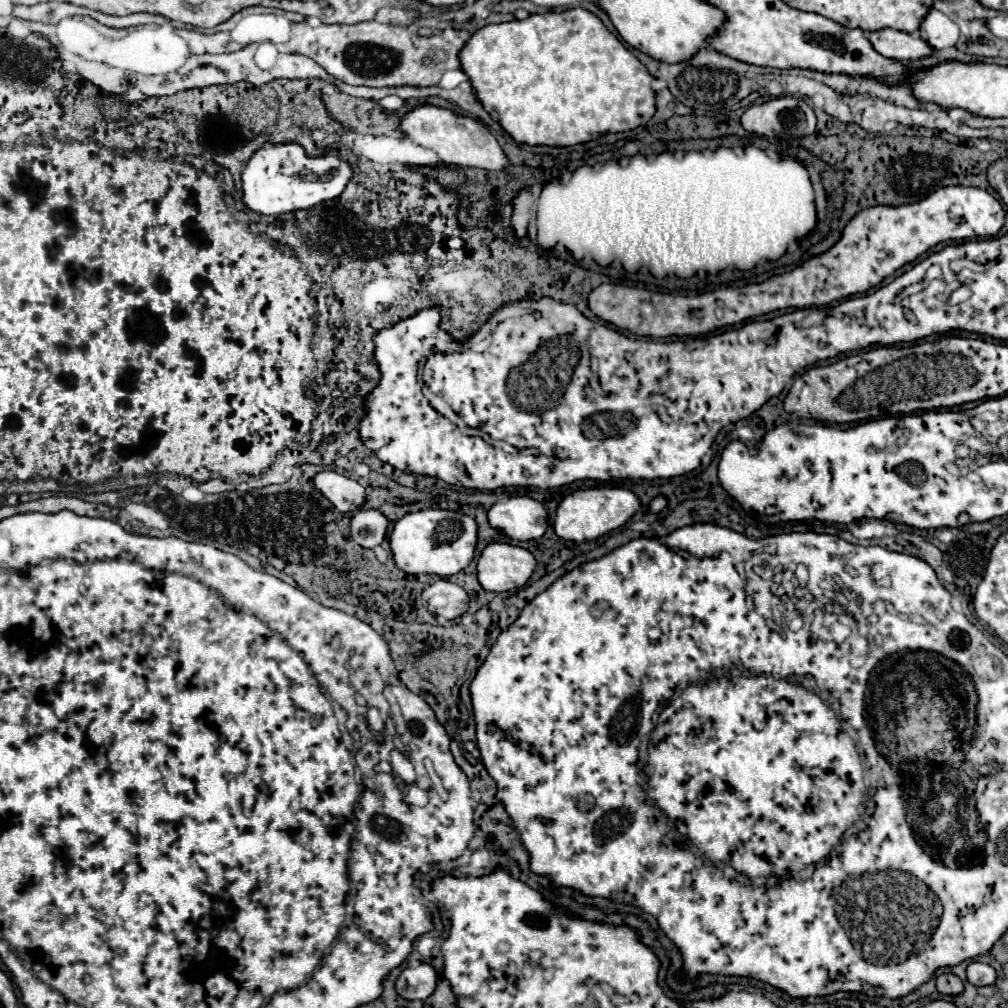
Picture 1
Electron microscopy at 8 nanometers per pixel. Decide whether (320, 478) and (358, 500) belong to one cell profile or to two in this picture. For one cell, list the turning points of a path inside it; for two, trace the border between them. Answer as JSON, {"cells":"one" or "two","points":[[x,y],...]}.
{"cells":"one","points":[[340,485]]}

